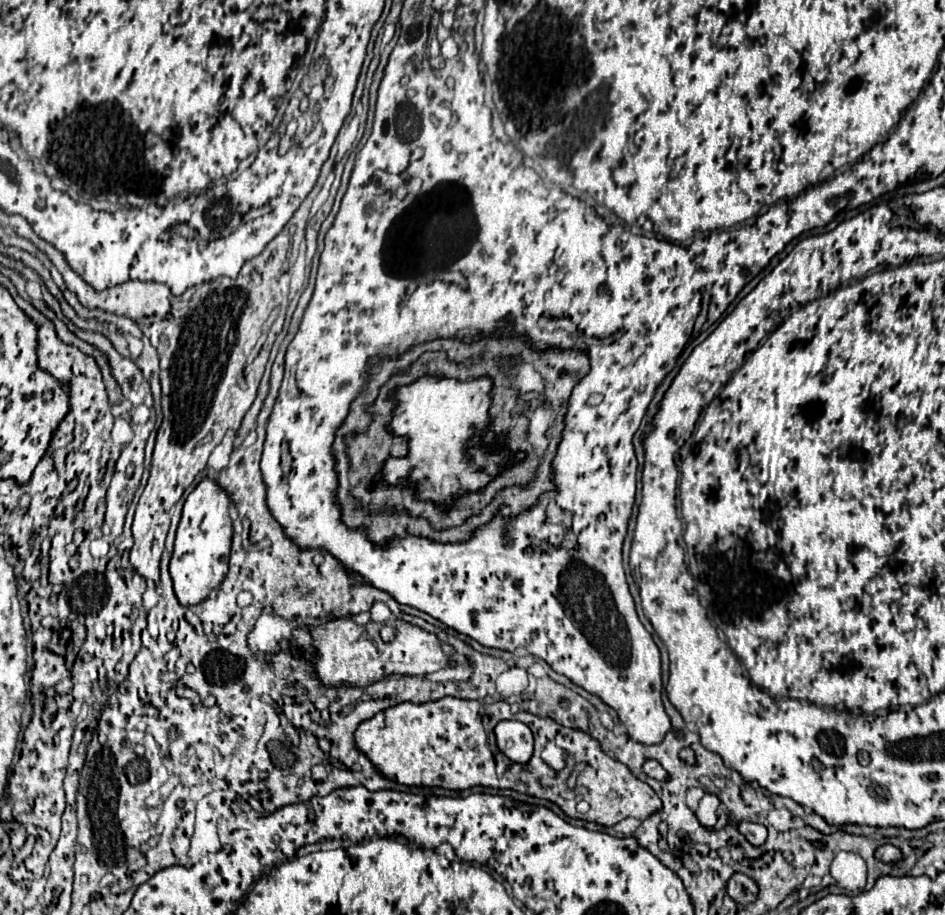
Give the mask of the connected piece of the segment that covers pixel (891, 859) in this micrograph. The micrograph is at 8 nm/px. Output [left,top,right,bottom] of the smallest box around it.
[875,844,902,864]

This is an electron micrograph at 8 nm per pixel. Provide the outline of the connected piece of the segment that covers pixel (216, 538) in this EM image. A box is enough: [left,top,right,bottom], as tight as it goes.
[170,478,233,606]

